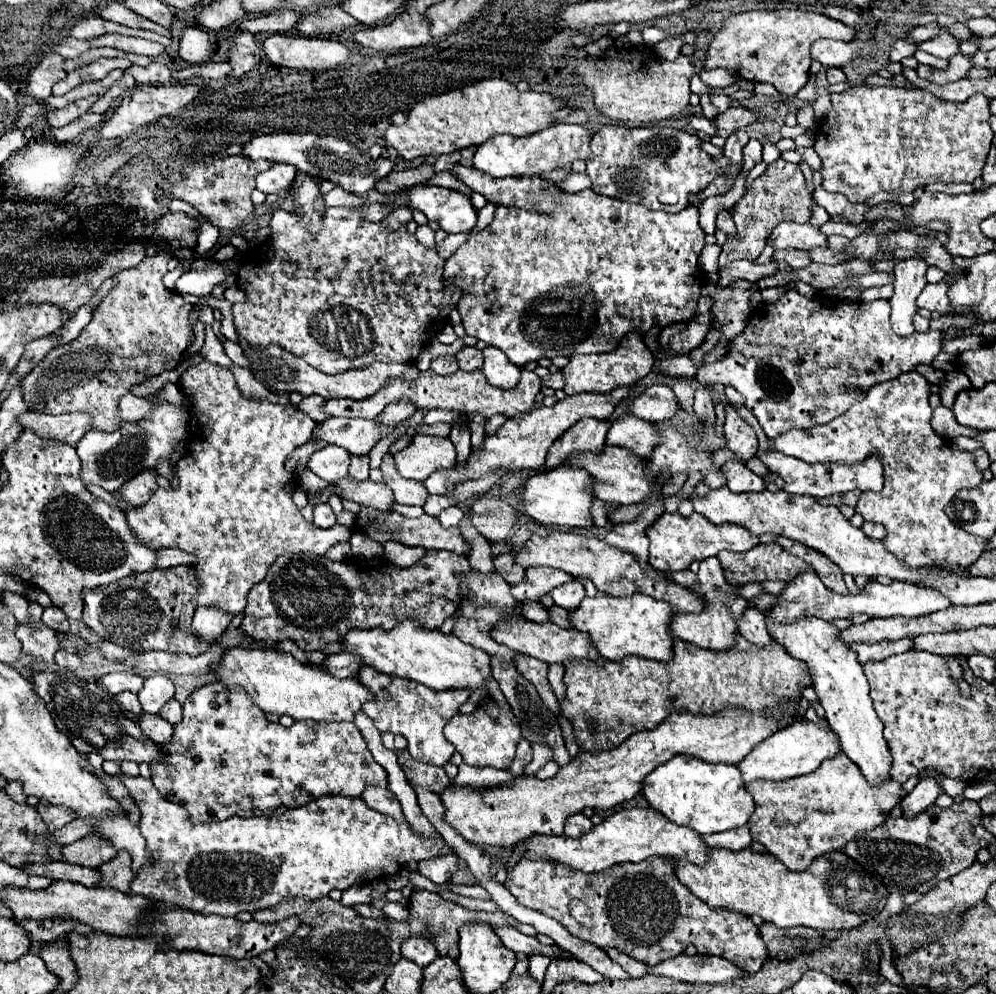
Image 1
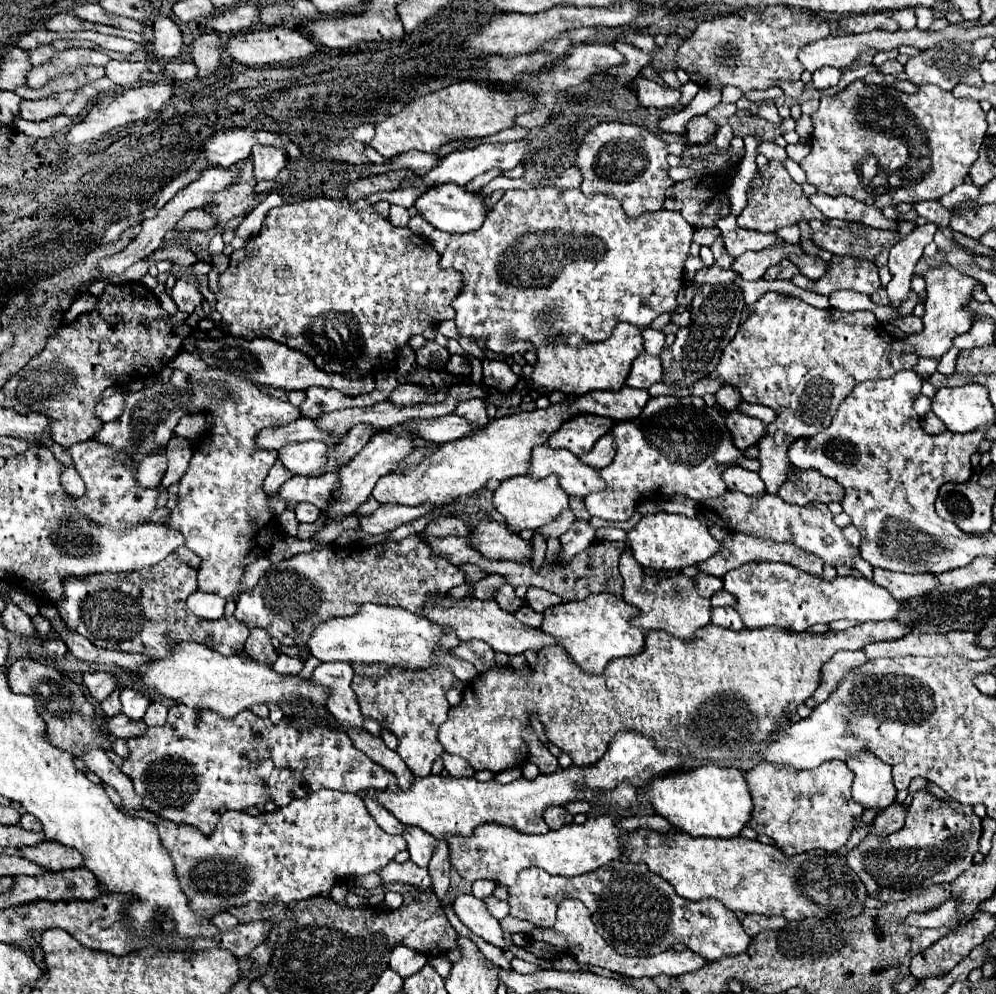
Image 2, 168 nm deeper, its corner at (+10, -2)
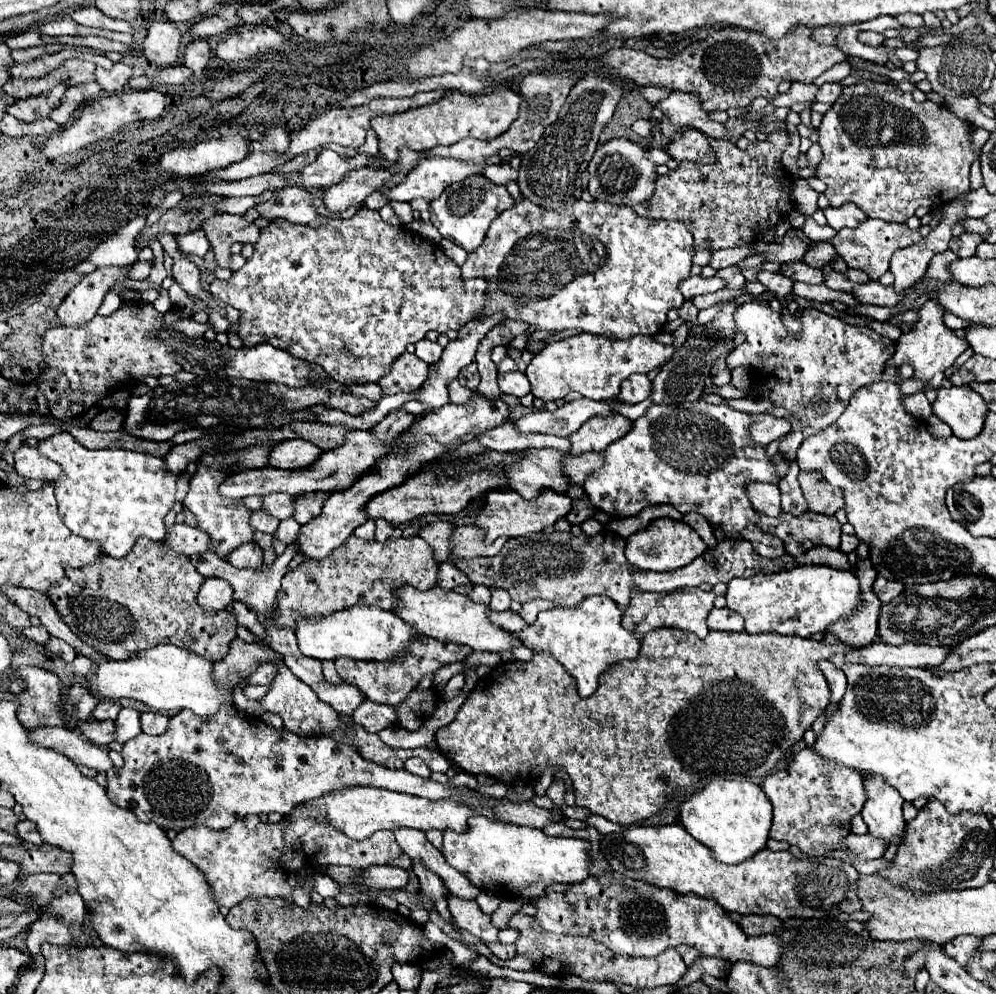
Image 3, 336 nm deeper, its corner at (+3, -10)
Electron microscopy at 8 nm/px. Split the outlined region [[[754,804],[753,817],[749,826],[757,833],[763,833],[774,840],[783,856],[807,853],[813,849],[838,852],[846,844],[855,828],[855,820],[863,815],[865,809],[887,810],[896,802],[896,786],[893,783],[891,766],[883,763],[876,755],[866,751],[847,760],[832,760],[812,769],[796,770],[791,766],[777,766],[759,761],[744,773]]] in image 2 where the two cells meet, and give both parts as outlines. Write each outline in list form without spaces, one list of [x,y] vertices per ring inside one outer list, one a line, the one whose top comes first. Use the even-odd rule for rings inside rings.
[[[866,751],[845,761],[854,773],[851,795],[854,802],[865,809],[887,810],[896,802],[896,786],[891,766]]]
[[[760,760],[744,776],[754,804],[749,826],[773,839],[786,857],[813,849],[838,852],[851,836],[855,820],[865,811],[852,799],[854,773],[844,761],[826,761],[812,769],[796,770]]]

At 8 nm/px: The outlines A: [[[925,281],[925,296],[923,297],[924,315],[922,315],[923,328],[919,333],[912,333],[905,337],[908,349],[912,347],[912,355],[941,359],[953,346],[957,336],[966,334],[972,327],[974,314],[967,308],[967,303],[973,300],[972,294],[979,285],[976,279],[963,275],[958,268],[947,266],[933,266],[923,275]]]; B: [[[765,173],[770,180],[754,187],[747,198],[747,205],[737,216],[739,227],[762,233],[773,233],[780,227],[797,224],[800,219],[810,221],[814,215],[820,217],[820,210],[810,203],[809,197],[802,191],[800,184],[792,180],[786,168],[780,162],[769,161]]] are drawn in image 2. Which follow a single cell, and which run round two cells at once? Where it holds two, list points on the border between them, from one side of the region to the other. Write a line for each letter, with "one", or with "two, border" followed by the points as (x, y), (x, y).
A: one
B: one

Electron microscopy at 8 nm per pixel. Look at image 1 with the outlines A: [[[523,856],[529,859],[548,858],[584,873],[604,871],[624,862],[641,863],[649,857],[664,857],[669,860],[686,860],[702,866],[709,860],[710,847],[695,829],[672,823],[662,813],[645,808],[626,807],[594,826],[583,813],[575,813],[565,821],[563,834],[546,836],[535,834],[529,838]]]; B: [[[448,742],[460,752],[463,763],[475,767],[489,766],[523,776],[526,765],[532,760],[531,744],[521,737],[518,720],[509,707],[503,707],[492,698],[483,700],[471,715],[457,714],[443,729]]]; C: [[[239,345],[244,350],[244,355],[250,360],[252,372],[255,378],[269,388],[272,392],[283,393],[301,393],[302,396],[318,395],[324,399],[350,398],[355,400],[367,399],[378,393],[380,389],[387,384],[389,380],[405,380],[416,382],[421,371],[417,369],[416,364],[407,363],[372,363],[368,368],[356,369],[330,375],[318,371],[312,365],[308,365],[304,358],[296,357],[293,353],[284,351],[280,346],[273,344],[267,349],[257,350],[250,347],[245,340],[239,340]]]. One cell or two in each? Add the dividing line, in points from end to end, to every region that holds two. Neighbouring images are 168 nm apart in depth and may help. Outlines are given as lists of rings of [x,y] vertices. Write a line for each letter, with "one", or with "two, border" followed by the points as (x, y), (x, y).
A: two, border (594, 826), (583, 835), (575, 838), (562, 834)
B: two, border (521, 737), (517, 741), (513, 758), (507, 769)
C: one

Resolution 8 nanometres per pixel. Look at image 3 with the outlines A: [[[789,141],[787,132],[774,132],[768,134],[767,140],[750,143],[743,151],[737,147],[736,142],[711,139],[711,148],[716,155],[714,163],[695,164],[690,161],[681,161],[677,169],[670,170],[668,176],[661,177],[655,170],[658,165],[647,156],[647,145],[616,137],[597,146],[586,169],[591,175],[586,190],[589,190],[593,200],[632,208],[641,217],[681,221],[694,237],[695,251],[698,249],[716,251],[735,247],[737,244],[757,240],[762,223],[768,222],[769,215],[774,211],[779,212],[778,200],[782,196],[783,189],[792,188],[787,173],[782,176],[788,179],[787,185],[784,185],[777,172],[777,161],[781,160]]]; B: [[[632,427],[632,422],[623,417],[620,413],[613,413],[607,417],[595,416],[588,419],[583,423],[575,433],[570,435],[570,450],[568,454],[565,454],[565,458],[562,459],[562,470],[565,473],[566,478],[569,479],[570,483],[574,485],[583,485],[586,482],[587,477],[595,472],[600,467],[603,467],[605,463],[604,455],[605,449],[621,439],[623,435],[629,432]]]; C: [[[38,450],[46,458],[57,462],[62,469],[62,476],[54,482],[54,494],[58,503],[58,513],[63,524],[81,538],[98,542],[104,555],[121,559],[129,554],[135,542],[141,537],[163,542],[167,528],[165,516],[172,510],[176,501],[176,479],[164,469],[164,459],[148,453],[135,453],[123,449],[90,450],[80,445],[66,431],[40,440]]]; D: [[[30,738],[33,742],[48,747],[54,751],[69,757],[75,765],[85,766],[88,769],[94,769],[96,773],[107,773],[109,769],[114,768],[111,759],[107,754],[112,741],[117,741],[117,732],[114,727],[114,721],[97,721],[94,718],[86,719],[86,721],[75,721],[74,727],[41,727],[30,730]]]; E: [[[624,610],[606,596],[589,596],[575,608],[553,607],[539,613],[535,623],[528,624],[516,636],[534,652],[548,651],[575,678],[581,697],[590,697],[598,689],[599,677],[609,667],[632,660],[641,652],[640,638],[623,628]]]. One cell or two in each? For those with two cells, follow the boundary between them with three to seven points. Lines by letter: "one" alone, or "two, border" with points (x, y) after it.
A: two, border (661, 177), (655, 183), (652, 195), (647, 200), (631, 207)
B: two, border (602, 453), (589, 451), (575, 455), (568, 454)
C: one
D: two, border (74, 726), (88, 740), (106, 747)
E: one

